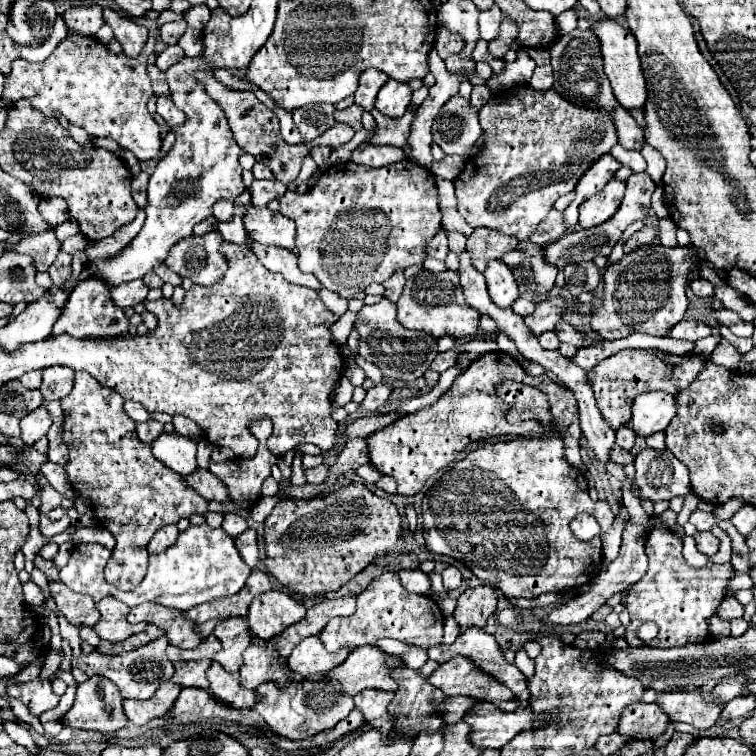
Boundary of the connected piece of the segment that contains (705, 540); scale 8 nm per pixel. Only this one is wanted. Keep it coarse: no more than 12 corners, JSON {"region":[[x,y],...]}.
{"region":[[696,532],[694,540],[702,554],[718,552],[718,538],[712,532]]}

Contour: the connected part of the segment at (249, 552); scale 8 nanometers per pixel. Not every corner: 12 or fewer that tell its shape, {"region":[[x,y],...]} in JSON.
{"region":[[246,530],[236,538],[240,556],[250,568],[258,564],[258,534]]}

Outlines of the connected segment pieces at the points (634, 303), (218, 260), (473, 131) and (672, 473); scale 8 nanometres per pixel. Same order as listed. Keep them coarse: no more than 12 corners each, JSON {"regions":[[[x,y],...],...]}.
{"regions":[[[642,246],[604,270],[592,330],[666,336],[696,246]],[[218,230],[188,236],[164,264],[194,284],[212,286],[228,270]],[[450,98],[432,124],[444,154],[468,154],[482,134],[478,112]],[[670,450],[636,454],[642,498],[692,492],[688,468]]]}

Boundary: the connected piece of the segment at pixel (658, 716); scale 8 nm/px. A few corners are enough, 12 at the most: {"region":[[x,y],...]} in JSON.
{"region":[[634,702],[620,716],[624,740],[656,740],[668,716]]}

